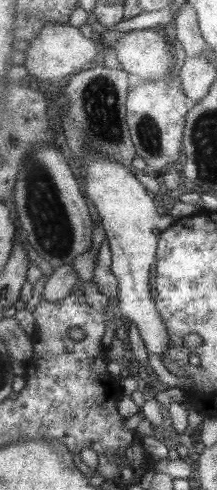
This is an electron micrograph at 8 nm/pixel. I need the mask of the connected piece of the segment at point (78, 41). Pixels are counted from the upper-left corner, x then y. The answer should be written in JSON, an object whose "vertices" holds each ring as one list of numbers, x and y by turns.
{"vertices":[[55,22,47,24,41,30,38,39,31,42,24,53,26,59,23,65,28,73,36,77,37,80,53,82,63,79,63,77,71,78,73,74,96,65,101,60,102,49,96,38,85,37,79,28]]}

